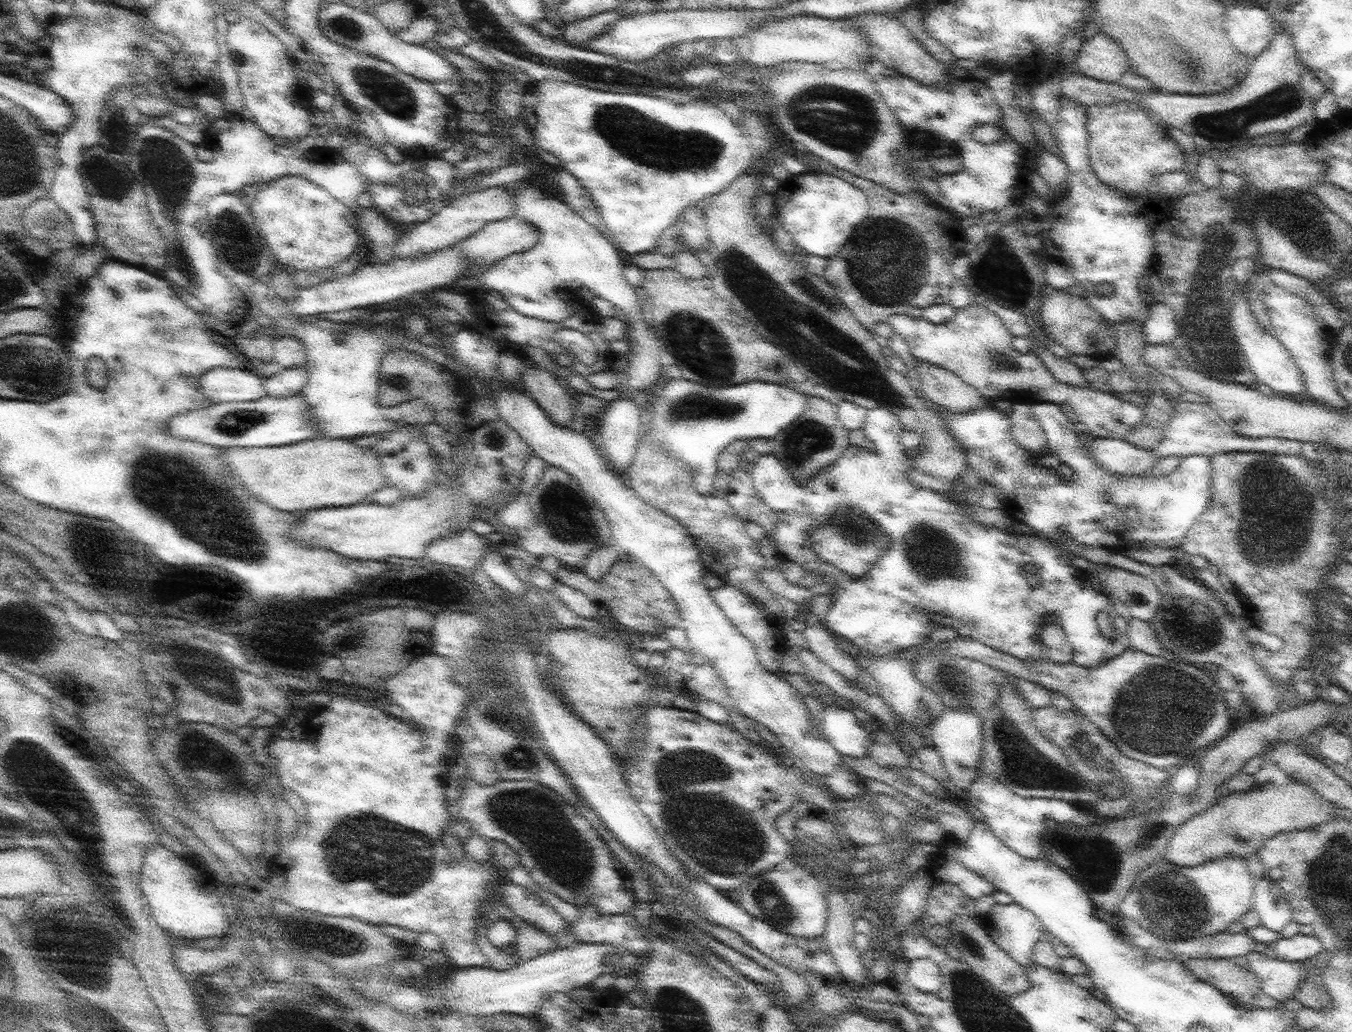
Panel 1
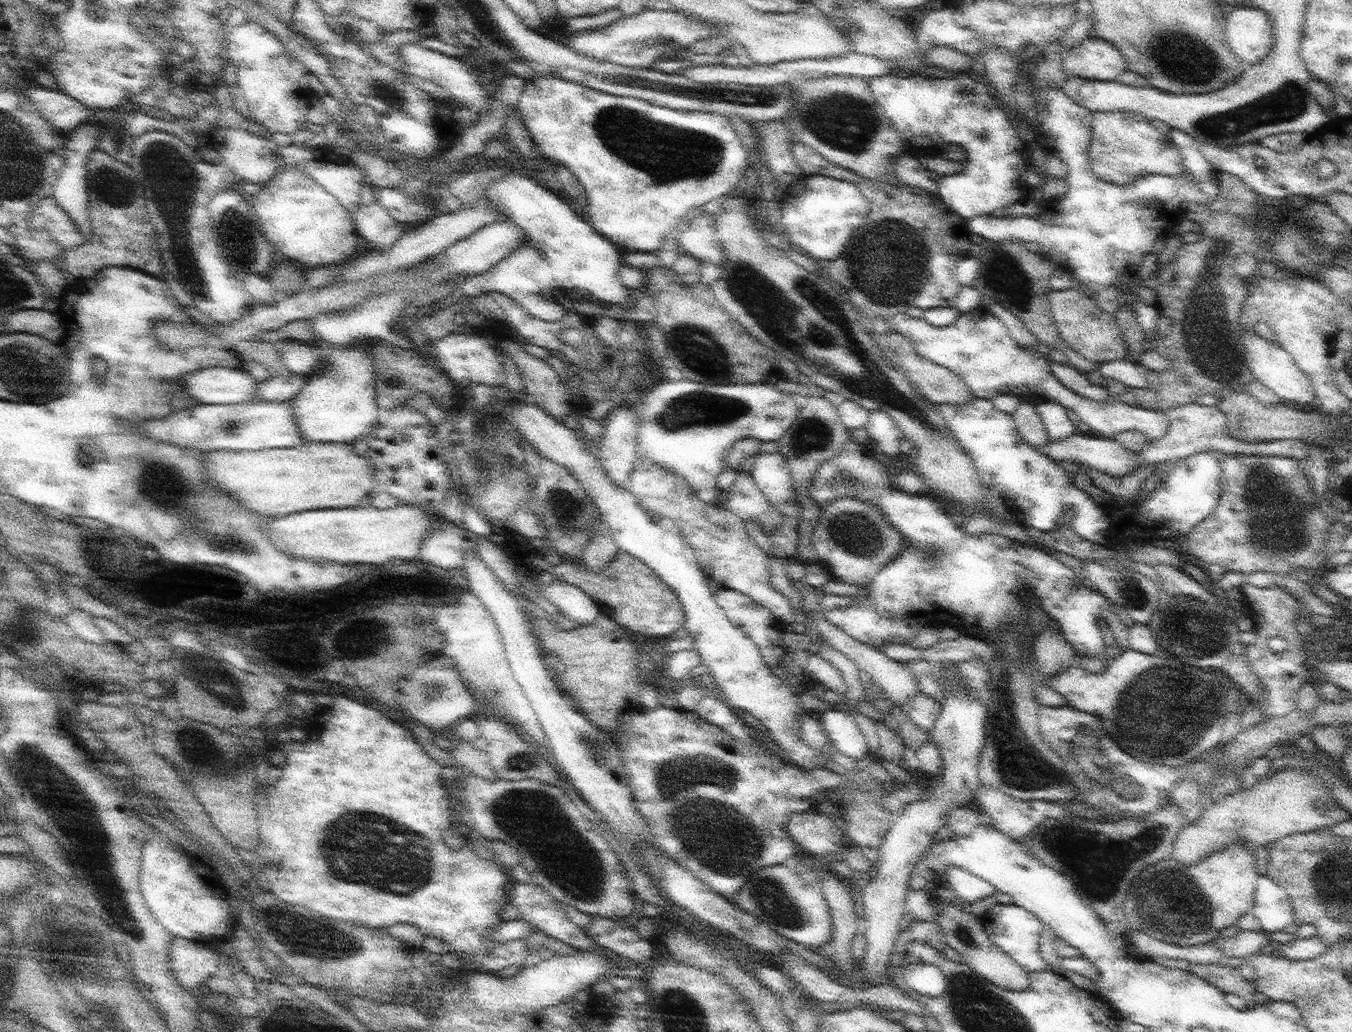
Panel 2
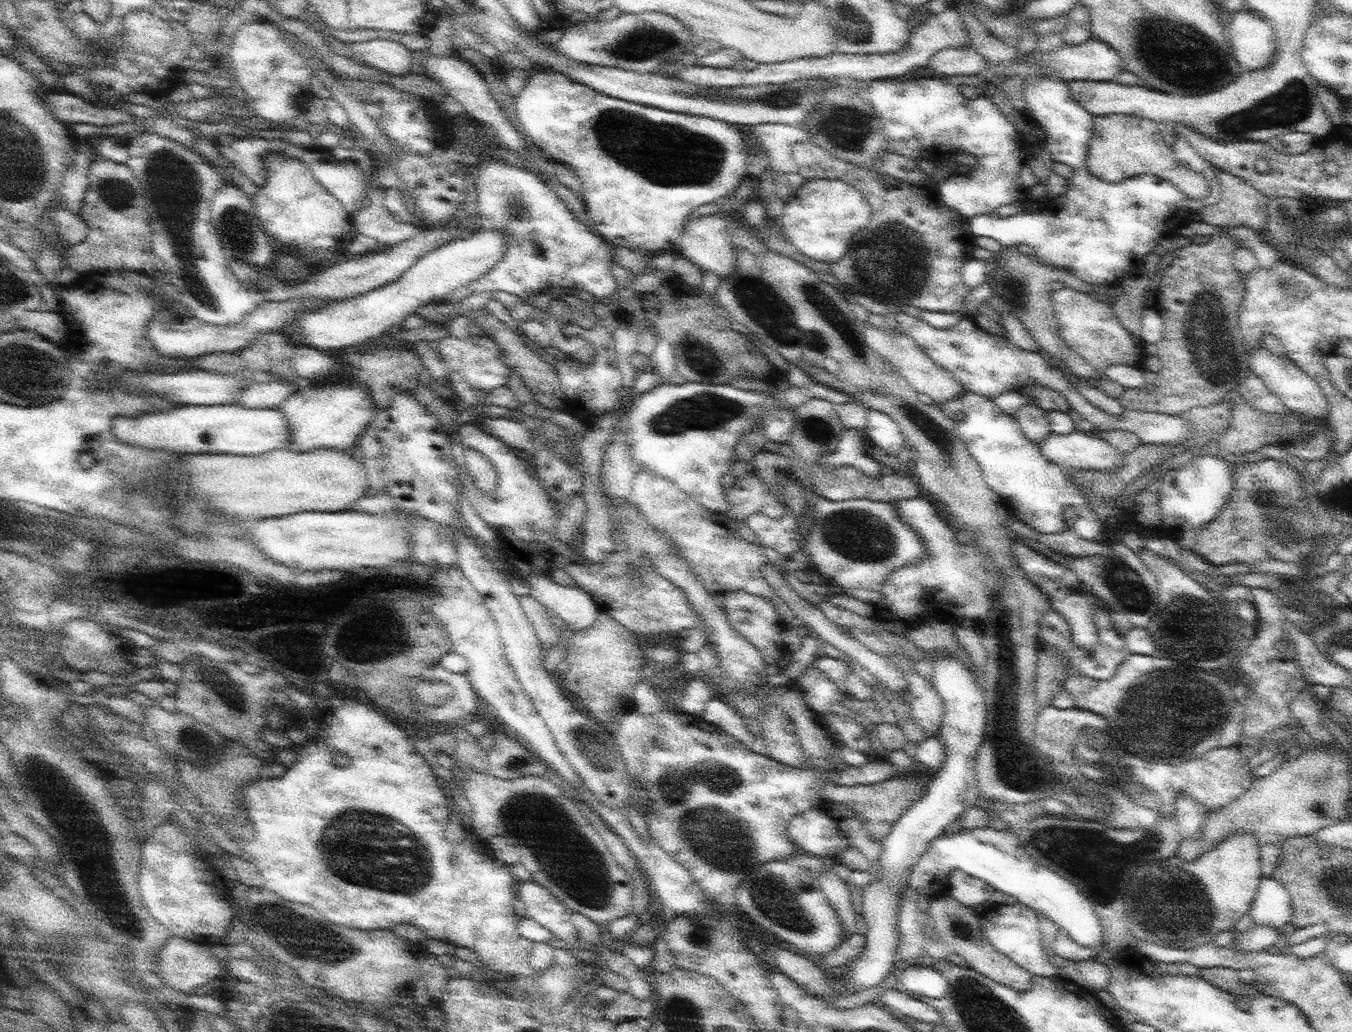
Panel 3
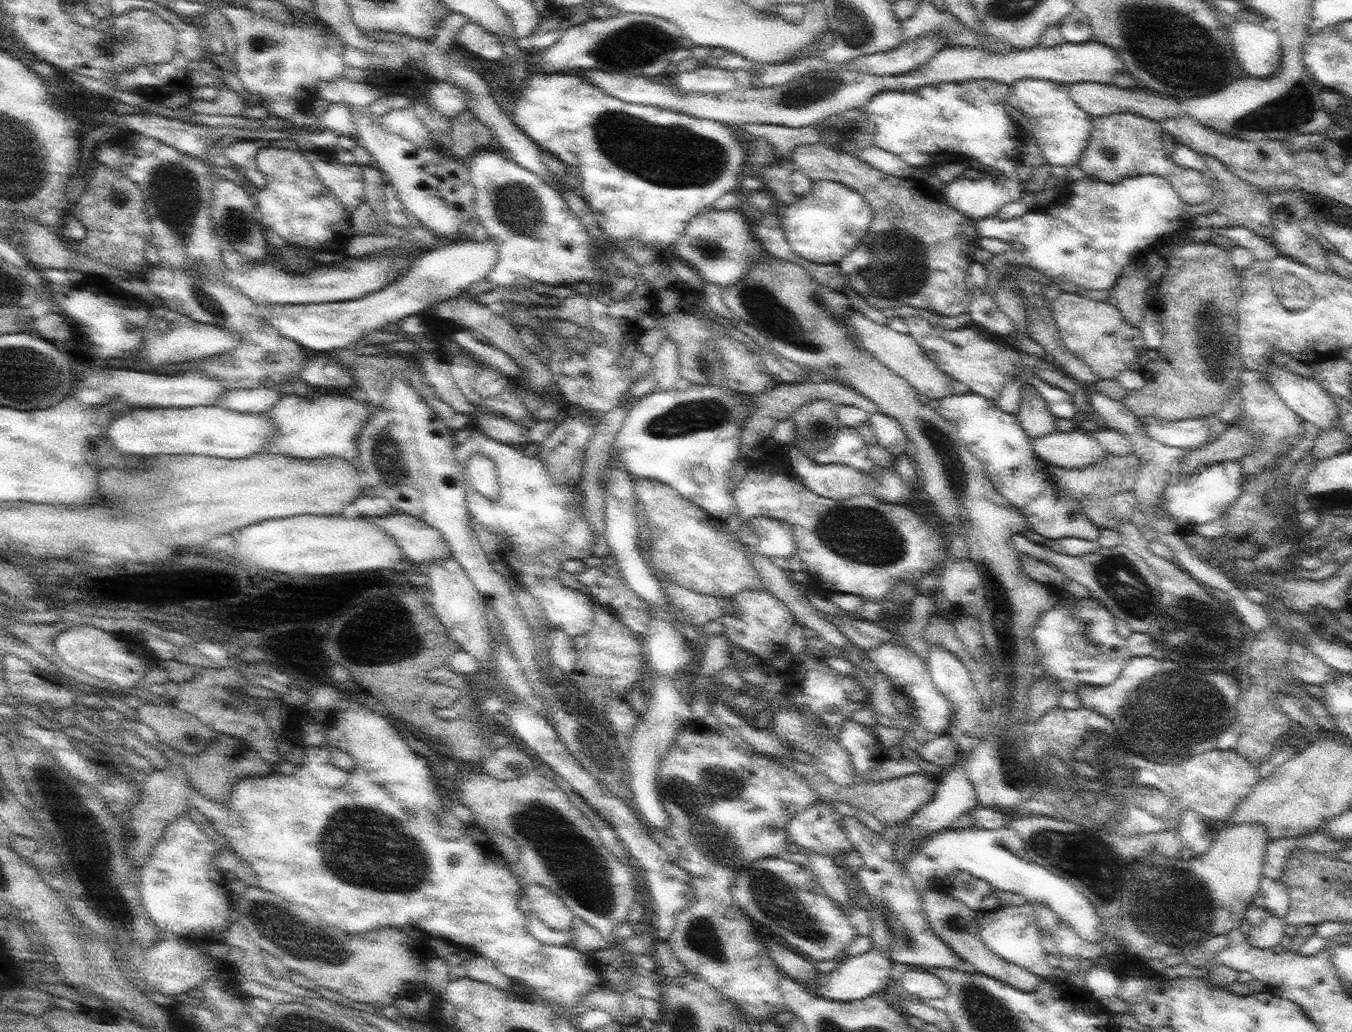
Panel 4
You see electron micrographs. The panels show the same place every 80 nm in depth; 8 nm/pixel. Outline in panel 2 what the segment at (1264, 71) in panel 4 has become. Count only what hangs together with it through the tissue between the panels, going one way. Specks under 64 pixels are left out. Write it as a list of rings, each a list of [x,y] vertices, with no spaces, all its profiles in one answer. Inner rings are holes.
[[[1240,6],[1226,15],[1226,40],[1246,66],[1260,64],[1275,45],[1276,23],[1254,6]]]

